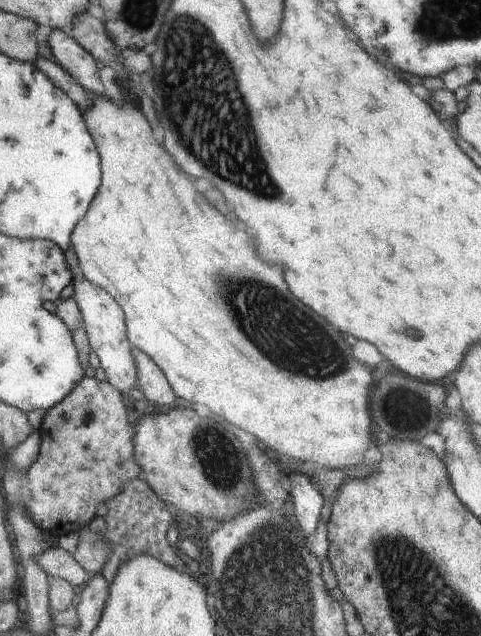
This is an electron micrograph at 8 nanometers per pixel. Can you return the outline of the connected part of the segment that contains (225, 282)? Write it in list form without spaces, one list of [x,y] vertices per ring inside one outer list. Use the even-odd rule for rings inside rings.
[[[90,91],[87,92],[90,94],[90,105],[86,109],[81,109],[80,113],[87,124],[87,130],[89,131],[95,146],[99,146],[97,150],[99,150],[99,158],[101,158],[101,178],[103,178],[103,182],[101,182],[101,188],[99,188],[97,196],[93,198],[91,204],[89,205],[87,216],[83,216],[83,220],[79,220],[79,222],[75,225],[73,232],[71,232],[70,243],[77,255],[80,269],[82,270],[81,275],[85,276],[87,280],[90,280],[99,288],[103,288],[104,291],[107,291],[108,294],[117,301],[121,310],[123,310],[126,326],[126,338],[130,342],[132,348],[138,348],[141,352],[147,354],[147,356],[149,356],[149,358],[151,358],[151,360],[153,360],[153,362],[161,368],[163,374],[166,376],[166,379],[169,381],[171,388],[175,391],[175,394],[178,396],[180,401],[181,398],[183,398],[183,400],[189,400],[189,402],[195,402],[195,404],[199,402],[199,404],[207,406],[213,414],[223,416],[229,424],[241,426],[243,430],[247,430],[249,434],[253,434],[257,440],[261,440],[263,444],[267,444],[267,446],[269,446],[268,451],[274,456],[286,460],[313,463],[321,467],[328,468],[329,470],[346,469],[359,464],[365,458],[367,454],[366,450],[373,443],[373,438],[377,436],[377,434],[373,432],[371,418],[369,418],[370,407],[368,406],[368,394],[370,386],[373,385],[373,382],[376,382],[378,376],[373,376],[366,364],[361,361],[357,361],[353,357],[352,352],[349,354],[349,348],[347,348],[347,356],[343,354],[343,348],[341,348],[341,344],[339,344],[339,342],[341,342],[341,340],[345,340],[345,338],[343,338],[341,334],[337,334],[337,338],[333,338],[333,336],[331,336],[331,330],[335,330],[335,328],[333,328],[333,326],[329,326],[329,324],[327,324],[327,320],[321,320],[315,312],[311,312],[311,308],[307,308],[305,304],[301,304],[299,300],[295,300],[295,298],[291,296],[291,292],[289,292],[289,288],[287,288],[287,284],[285,284],[285,280],[283,280],[283,272],[281,272],[281,268],[279,268],[279,266],[269,266],[269,264],[263,264],[263,262],[255,256],[255,250],[251,248],[251,238],[249,238],[247,234],[243,234],[241,230],[237,230],[235,226],[231,226],[231,222],[229,222],[229,220],[227,220],[227,218],[225,218],[225,216],[223,216],[223,214],[221,214],[216,208],[213,208],[213,206],[210,205],[208,197],[197,192],[197,188],[195,188],[193,180],[189,180],[189,178],[181,172],[181,169],[177,166],[173,157],[166,151],[166,148],[160,145],[153,137],[153,129],[147,122],[147,119],[145,119],[141,110],[135,109],[133,104],[126,99],[122,102],[122,104],[116,104],[109,97],[101,96],[99,93],[91,93]]]

